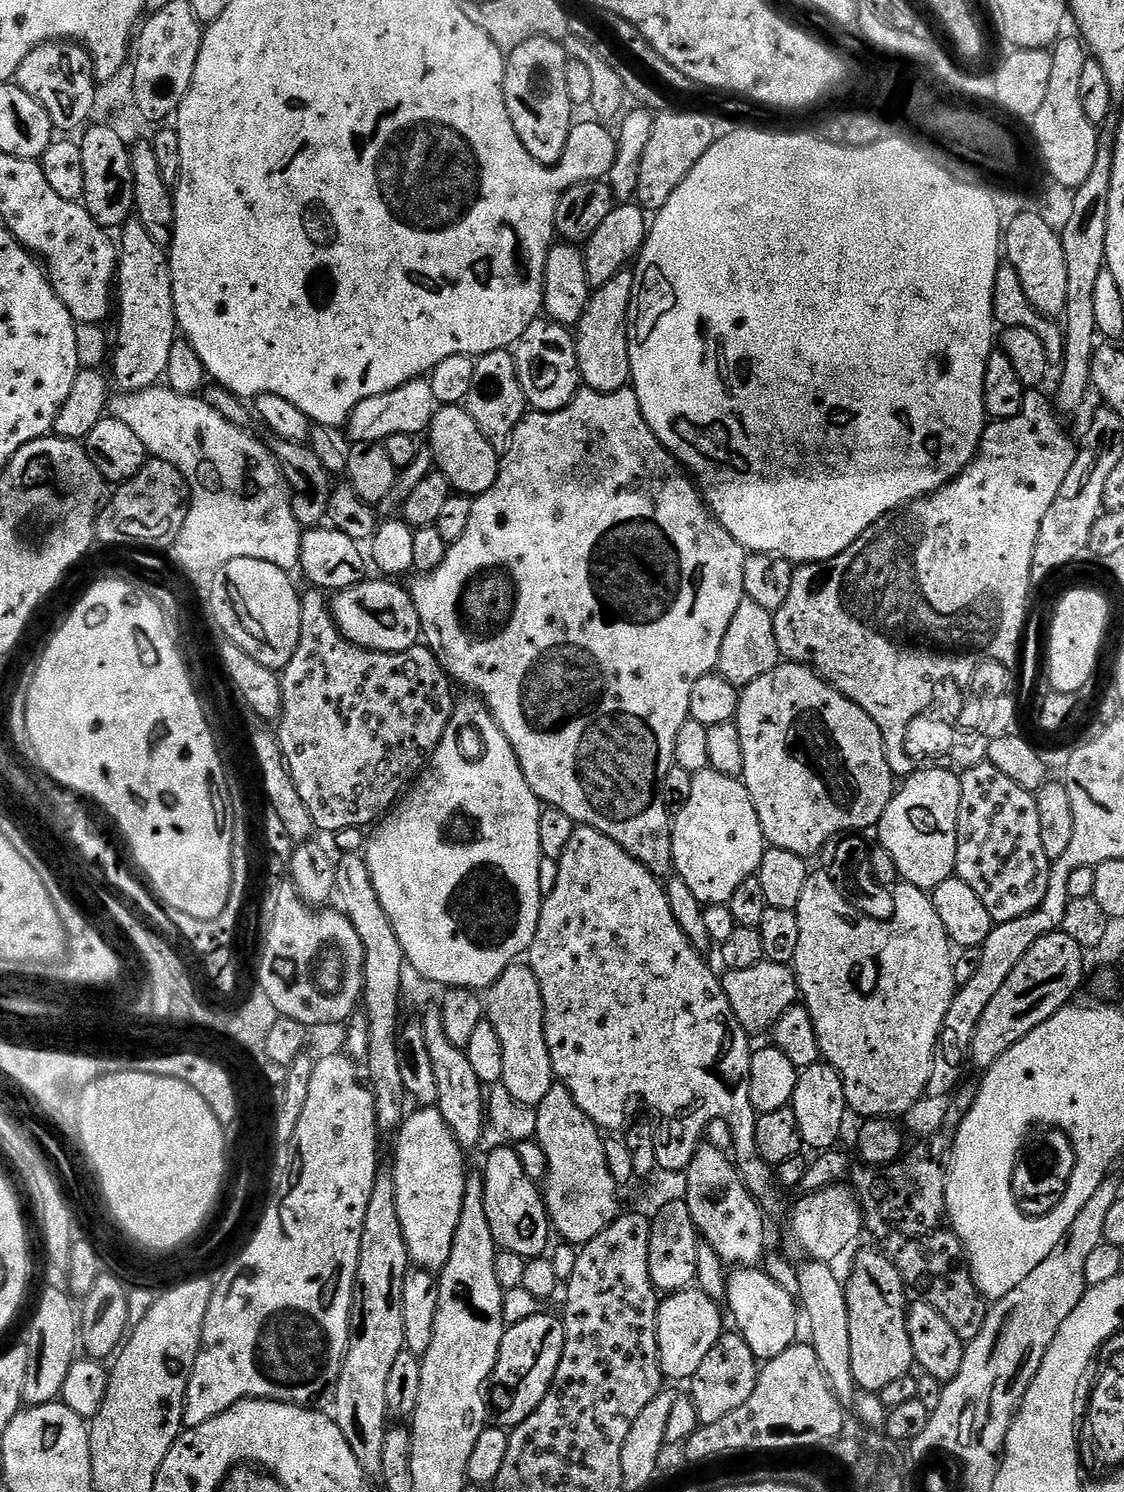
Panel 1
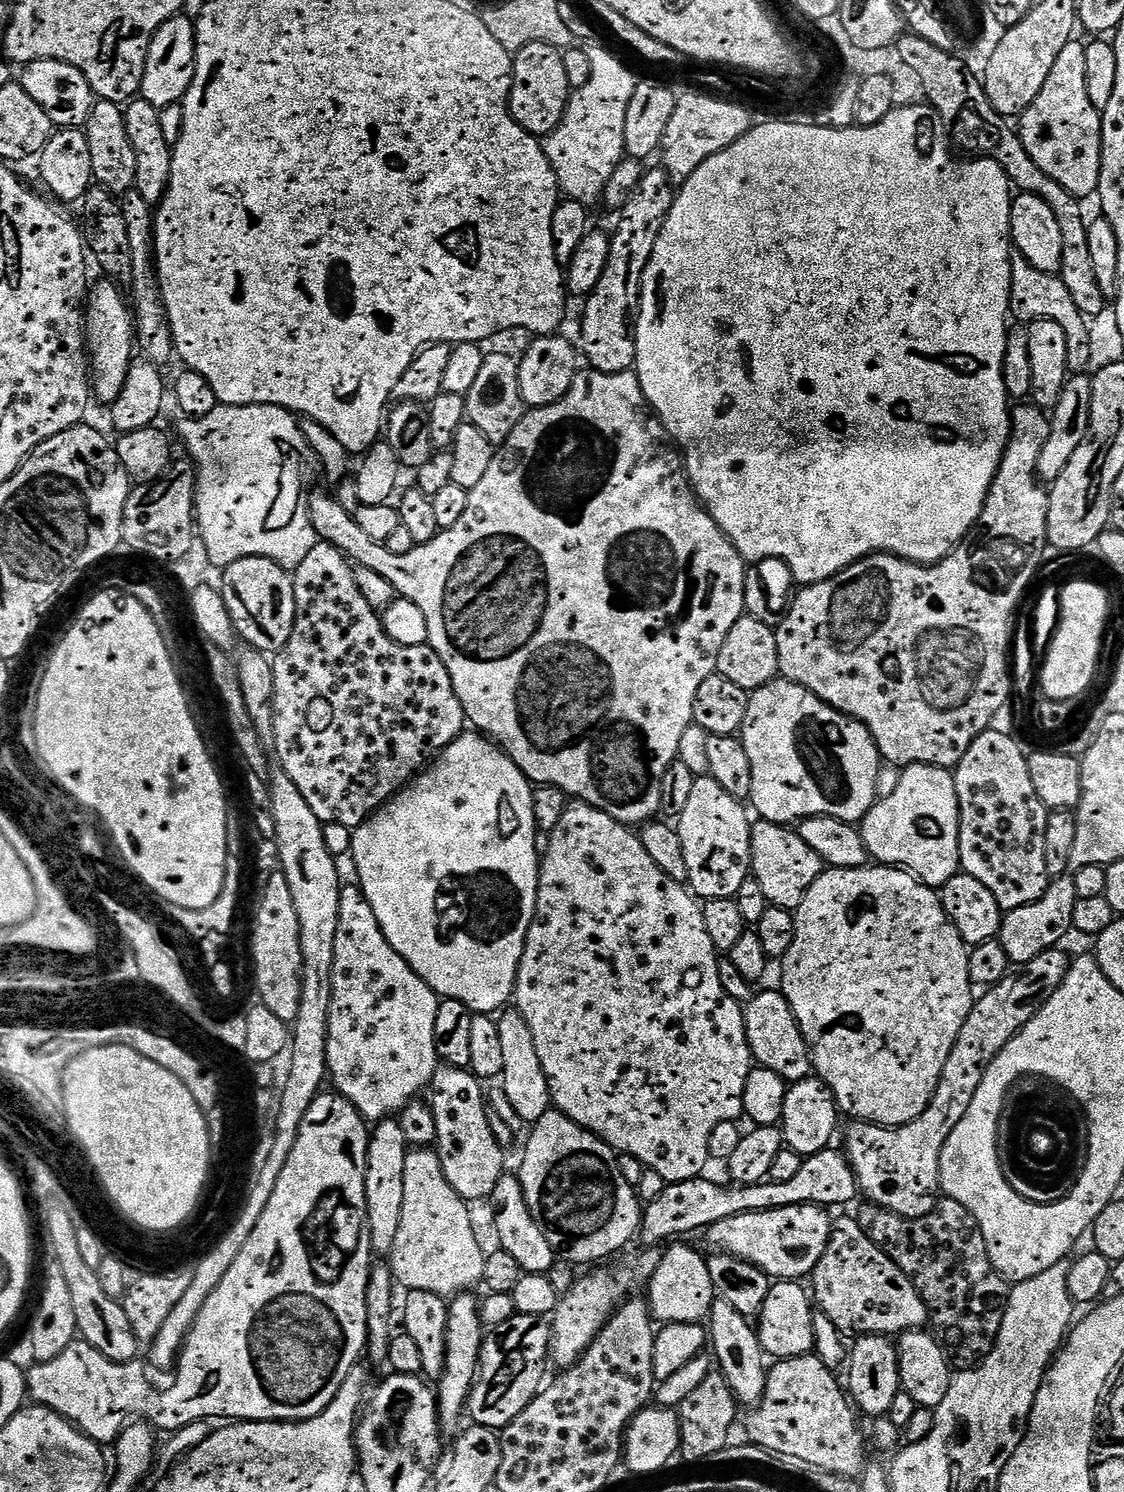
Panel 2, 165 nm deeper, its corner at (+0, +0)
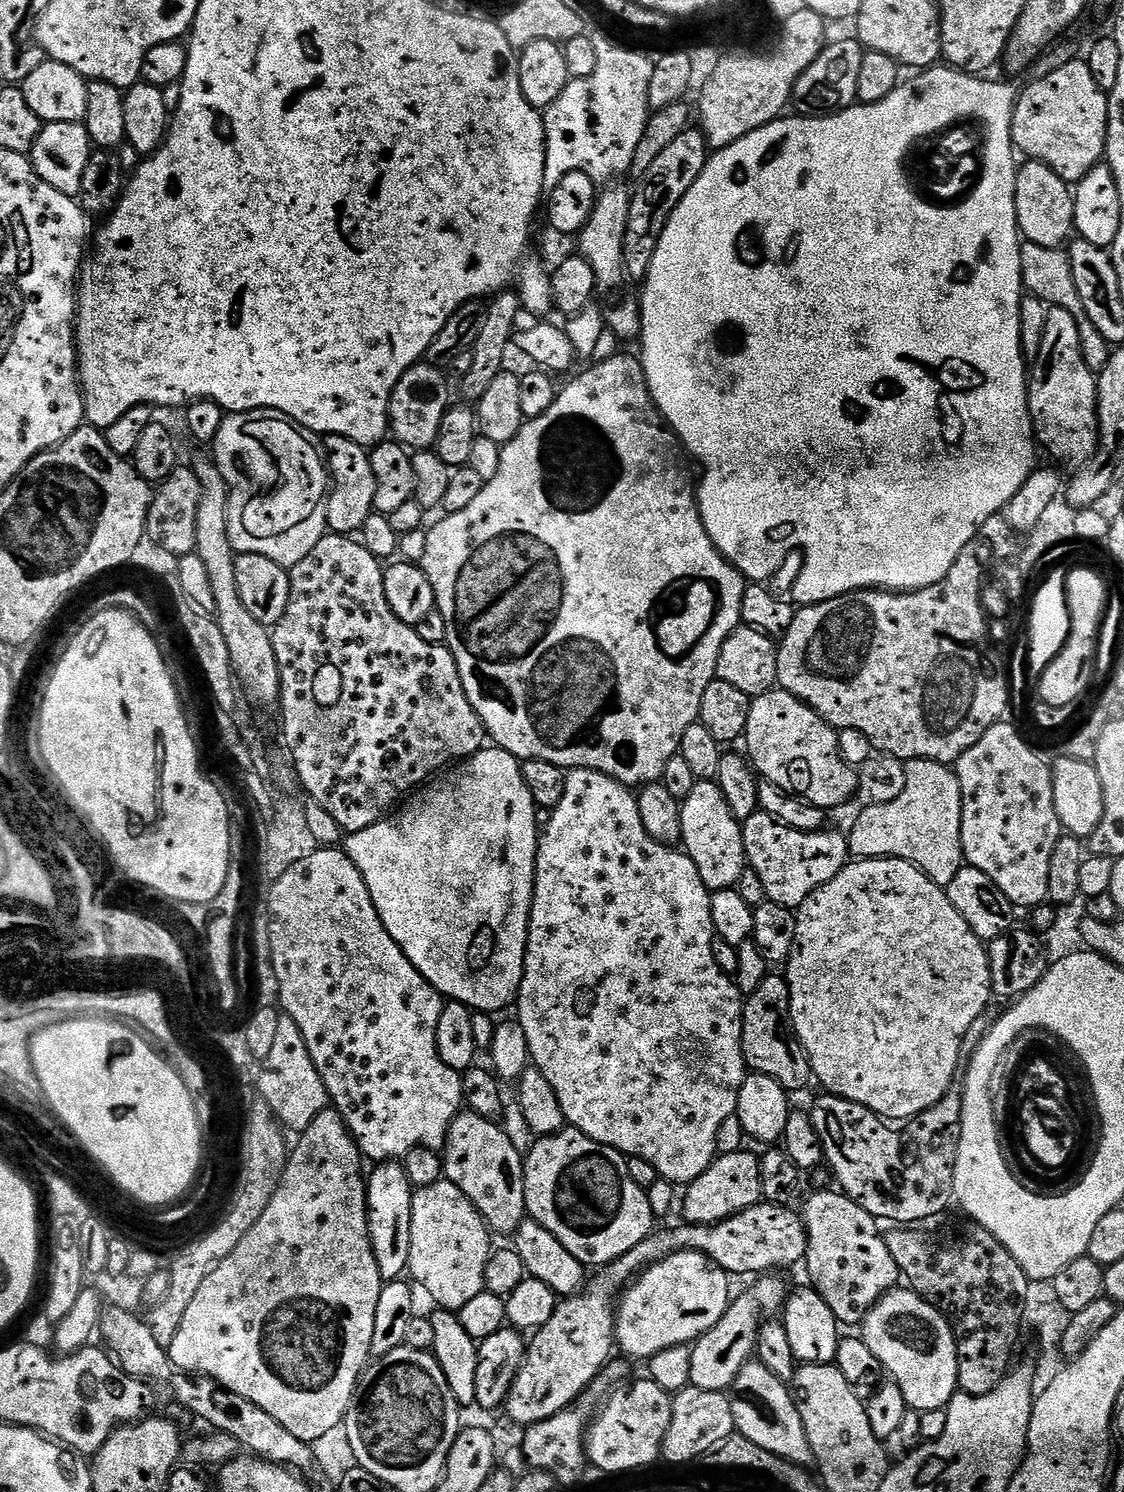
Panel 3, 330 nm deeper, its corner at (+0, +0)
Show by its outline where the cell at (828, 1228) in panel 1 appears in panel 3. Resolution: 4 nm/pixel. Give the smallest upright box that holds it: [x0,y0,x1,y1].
[506,1202,808,1426]

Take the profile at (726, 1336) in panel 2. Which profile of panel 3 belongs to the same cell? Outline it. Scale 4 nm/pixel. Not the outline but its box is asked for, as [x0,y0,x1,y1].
[728,1358,814,1467]

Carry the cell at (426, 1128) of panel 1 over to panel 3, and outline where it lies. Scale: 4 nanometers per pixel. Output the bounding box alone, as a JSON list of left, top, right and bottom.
[408,1178,494,1313]

